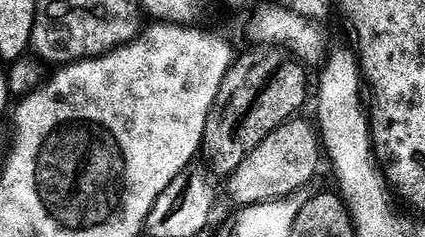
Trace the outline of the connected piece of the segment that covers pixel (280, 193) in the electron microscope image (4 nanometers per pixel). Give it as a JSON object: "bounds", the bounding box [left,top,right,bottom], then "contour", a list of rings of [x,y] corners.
{"bounds":[229,121,324,207],"contour":[[[288,121],[282,127],[272,132],[258,148],[247,153],[243,163],[236,168],[233,174],[229,175],[230,196],[234,201],[239,203],[238,205],[248,207],[293,199],[297,196],[296,194],[300,193],[317,176],[318,169],[324,166],[324,151],[322,149],[320,135],[313,121],[300,121]]]}

